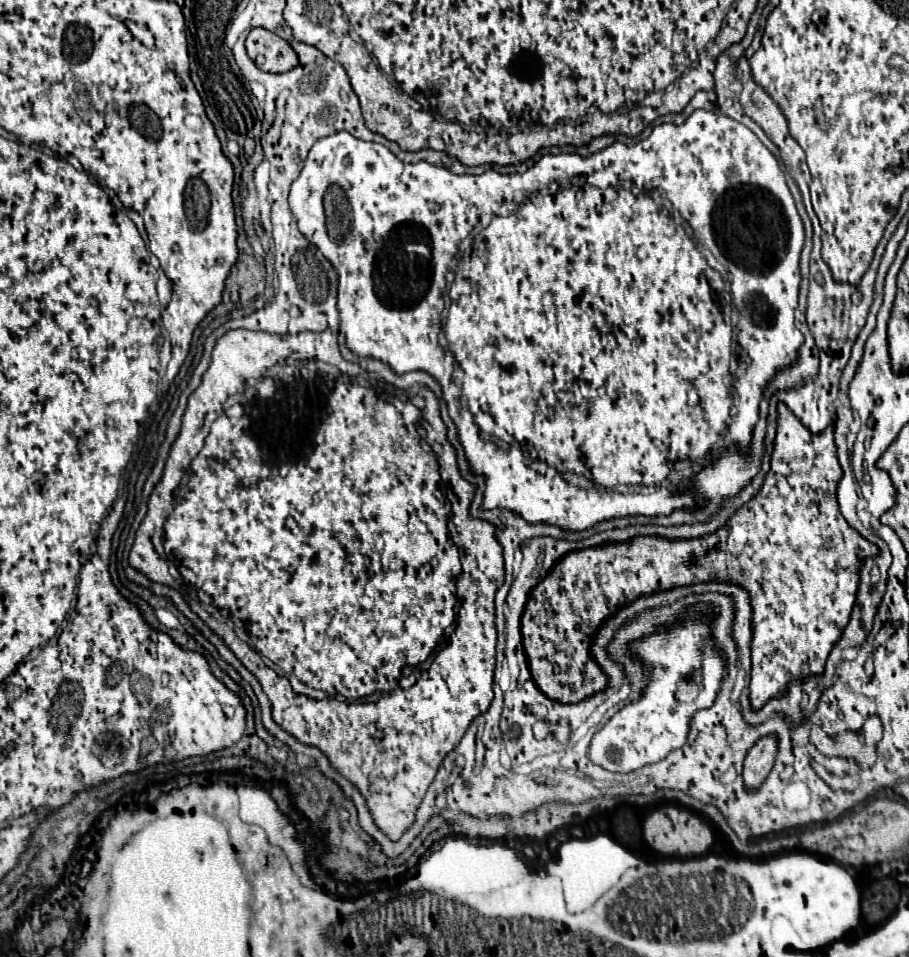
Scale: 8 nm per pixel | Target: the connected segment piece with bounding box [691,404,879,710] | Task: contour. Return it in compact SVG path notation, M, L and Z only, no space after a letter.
M779 404L779 426L775 438L775 450L771 456L771 470L765 476L759 494L749 500L729 520L729 528L715 534L695 538L693 548L697 554L697 570L711 566L705 574L729 574L729 582L737 582L751 594L753 606L753 672L751 672L751 706L757 710L767 700L779 696L791 680L801 680L813 674L821 674L827 656L835 642L841 638L849 624L851 608L859 586L859 566L865 558L877 556L877 546L865 540L853 530L841 516L835 488L841 480L841 466L837 462L837 448L833 440L833 426L823 434L813 436L785 406Z

